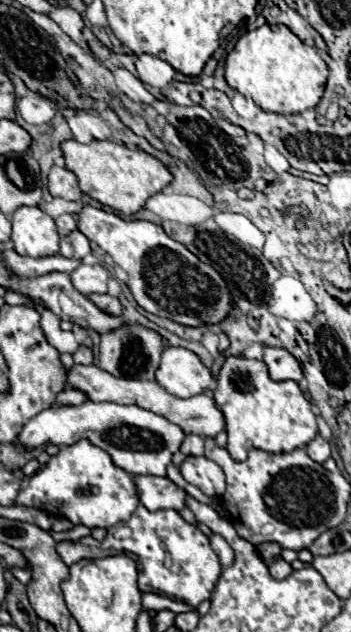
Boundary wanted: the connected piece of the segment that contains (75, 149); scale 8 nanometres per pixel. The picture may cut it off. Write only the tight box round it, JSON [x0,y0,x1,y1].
[60,140,172,216]

